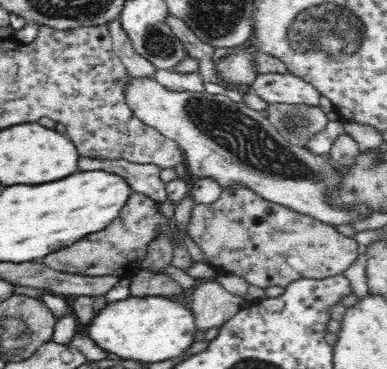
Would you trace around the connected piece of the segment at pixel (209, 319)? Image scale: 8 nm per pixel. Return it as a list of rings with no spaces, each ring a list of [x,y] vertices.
[[[203,280],[191,292],[189,309],[193,311],[195,328],[204,333],[210,328],[219,328],[224,322],[227,322],[234,314],[237,314],[242,309],[241,304],[243,302],[243,297],[231,294],[224,284]]]

